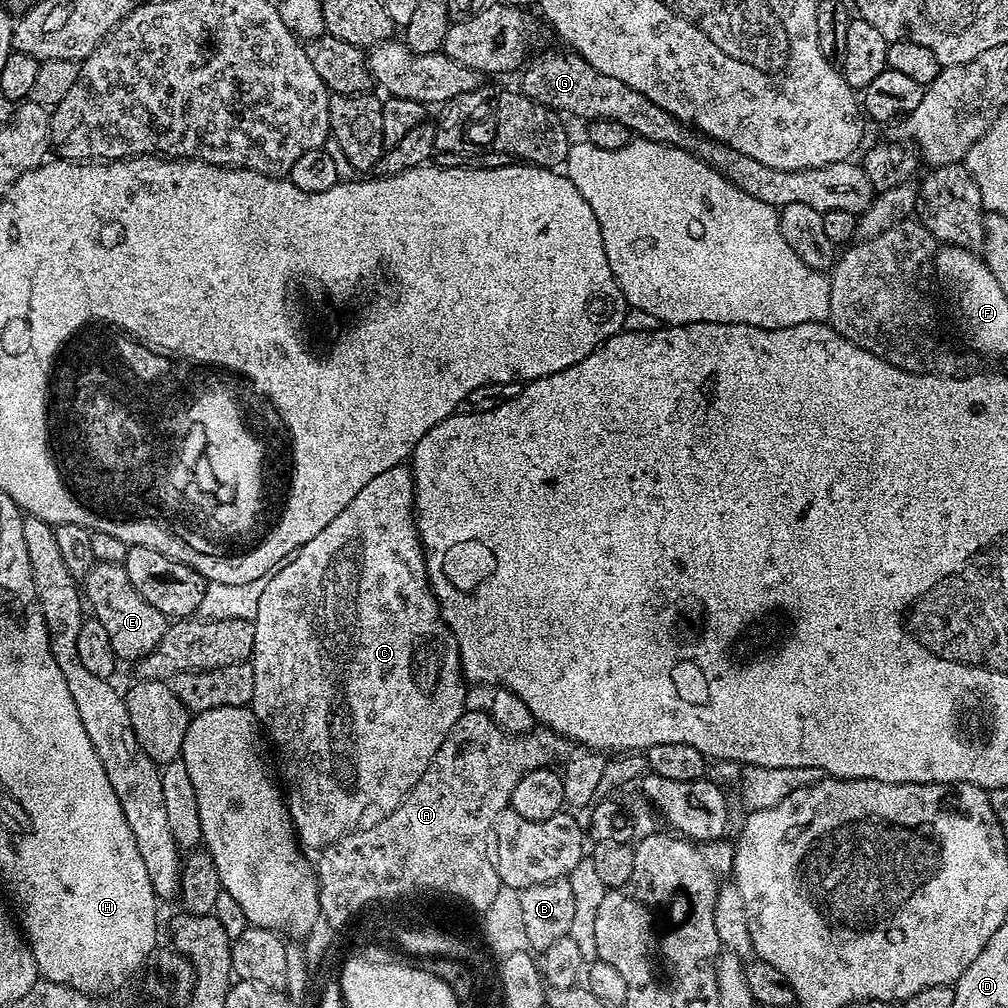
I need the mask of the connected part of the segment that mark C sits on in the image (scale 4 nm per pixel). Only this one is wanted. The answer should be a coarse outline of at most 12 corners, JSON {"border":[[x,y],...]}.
{"border":[[407,467],[258,598],[250,707],[305,849],[466,711]]}

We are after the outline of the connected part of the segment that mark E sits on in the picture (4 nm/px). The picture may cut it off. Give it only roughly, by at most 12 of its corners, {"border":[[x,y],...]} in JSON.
{"border":[[93,564],[82,596],[117,661],[138,662],[170,626],[123,564]]}

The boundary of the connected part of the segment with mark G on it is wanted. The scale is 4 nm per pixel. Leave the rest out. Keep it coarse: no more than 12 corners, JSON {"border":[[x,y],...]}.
{"border":[[571,50],[533,55],[524,95],[684,148],[773,206],[859,214],[851,159],[793,172],[710,140]]}

